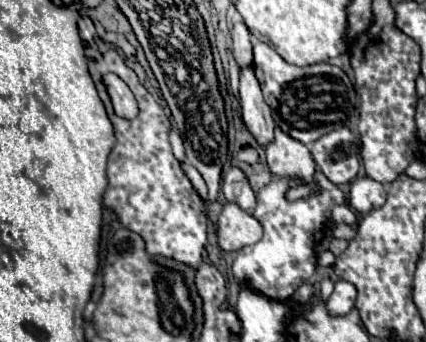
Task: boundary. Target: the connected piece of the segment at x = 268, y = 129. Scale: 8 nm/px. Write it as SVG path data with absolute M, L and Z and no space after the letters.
M241 69L241 113L247 131L255 141L265 149L265 143L273 143L275 123L269 113L269 107L263 101L259 81L255 79L253 69Z

